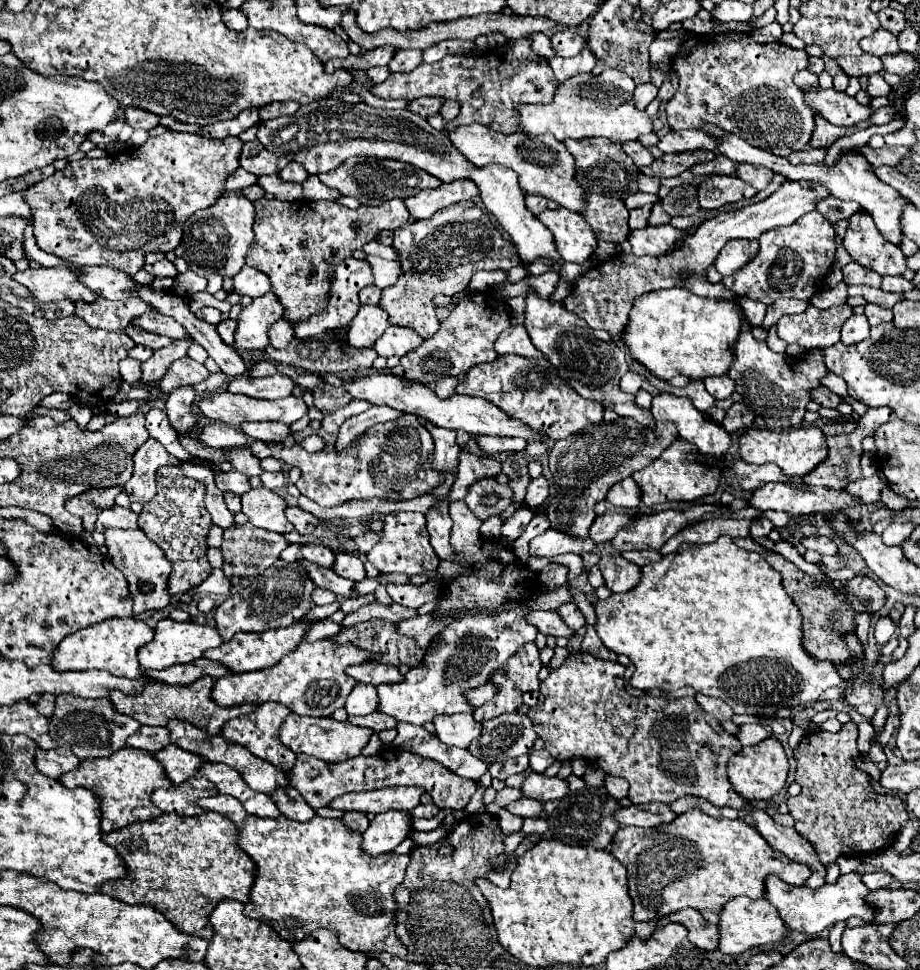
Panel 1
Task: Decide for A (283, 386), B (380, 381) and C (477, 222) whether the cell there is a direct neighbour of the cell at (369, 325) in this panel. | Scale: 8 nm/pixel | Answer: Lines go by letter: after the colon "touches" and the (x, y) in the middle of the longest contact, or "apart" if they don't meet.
A: apart
B: apart
C: touches (385, 312)

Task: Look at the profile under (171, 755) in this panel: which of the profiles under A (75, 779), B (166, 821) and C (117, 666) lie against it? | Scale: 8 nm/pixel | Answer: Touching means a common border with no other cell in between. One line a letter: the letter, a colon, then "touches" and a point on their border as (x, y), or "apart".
A: touches (162, 768)
B: apart
C: apart

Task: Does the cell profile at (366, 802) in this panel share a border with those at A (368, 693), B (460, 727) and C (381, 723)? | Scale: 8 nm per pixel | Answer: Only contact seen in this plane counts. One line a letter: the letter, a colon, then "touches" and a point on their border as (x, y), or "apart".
A: apart
B: apart
C: apart

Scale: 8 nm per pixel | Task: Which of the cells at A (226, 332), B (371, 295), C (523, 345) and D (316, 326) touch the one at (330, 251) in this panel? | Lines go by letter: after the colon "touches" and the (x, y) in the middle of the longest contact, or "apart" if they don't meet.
A: apart
B: apart
C: apart
D: touches (328, 294)

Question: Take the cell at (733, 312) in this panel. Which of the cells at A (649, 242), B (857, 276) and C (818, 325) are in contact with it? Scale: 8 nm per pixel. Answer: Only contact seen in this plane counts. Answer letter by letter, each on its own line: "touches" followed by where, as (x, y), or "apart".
A: apart
B: apart
C: apart

